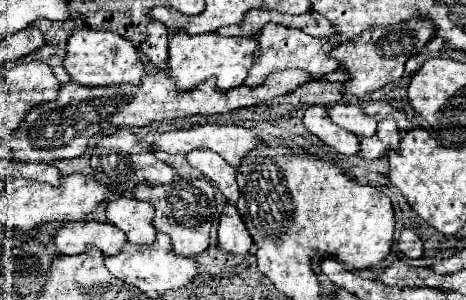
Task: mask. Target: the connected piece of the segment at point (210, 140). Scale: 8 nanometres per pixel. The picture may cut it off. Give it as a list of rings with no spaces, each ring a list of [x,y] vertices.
[[[204,125],[194,129],[172,131],[156,137],[160,151],[170,155],[188,155],[192,149],[210,149],[224,157],[232,167],[240,167],[244,157],[262,141],[248,129],[236,125]]]

